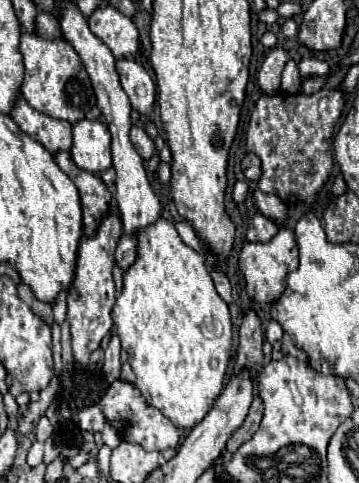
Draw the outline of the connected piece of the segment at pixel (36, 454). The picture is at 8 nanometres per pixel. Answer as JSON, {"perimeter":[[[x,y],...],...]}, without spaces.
{"perimeter":[[[34,441],[32,447],[28,449],[28,465],[30,467],[36,467],[43,462],[44,445],[40,441]]]}

